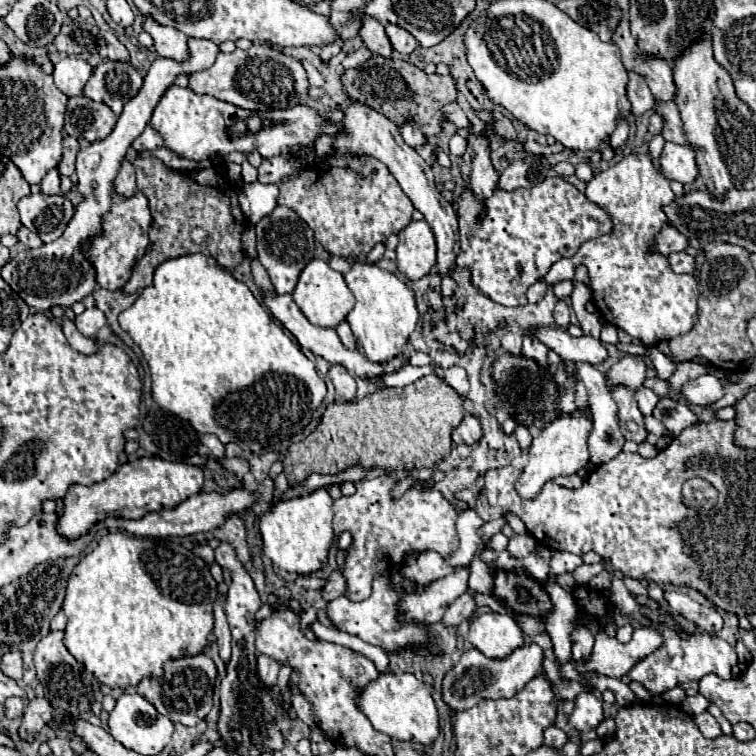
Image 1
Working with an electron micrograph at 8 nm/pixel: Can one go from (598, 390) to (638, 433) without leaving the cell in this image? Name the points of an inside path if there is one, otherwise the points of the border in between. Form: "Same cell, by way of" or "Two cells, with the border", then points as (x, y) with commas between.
Two cells, with the border (611, 388), (613, 400), (615, 400), (618, 406), (618, 417), (621, 432), (623, 433), (623, 436), (625, 436), (626, 441)

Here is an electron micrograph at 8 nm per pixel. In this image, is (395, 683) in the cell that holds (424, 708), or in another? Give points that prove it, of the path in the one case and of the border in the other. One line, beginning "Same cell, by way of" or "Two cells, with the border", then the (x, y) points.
Same cell, by way of (420, 708)

